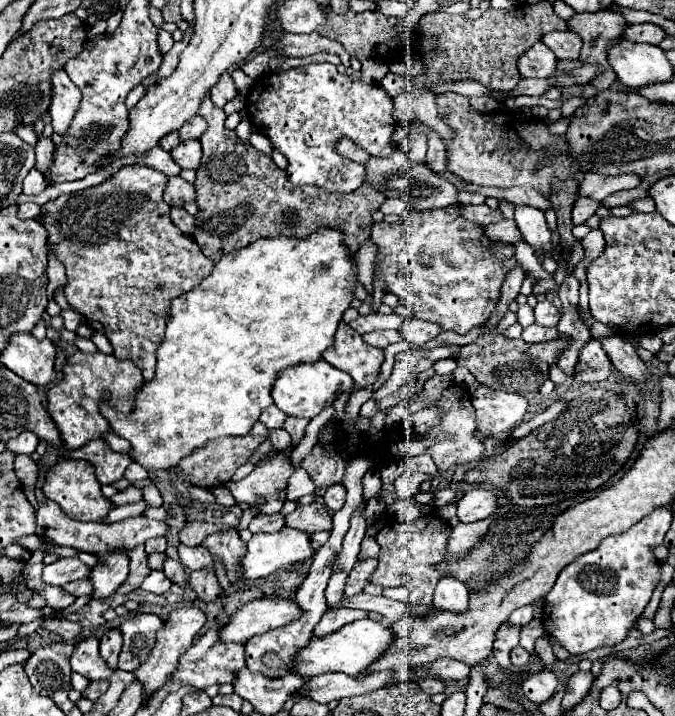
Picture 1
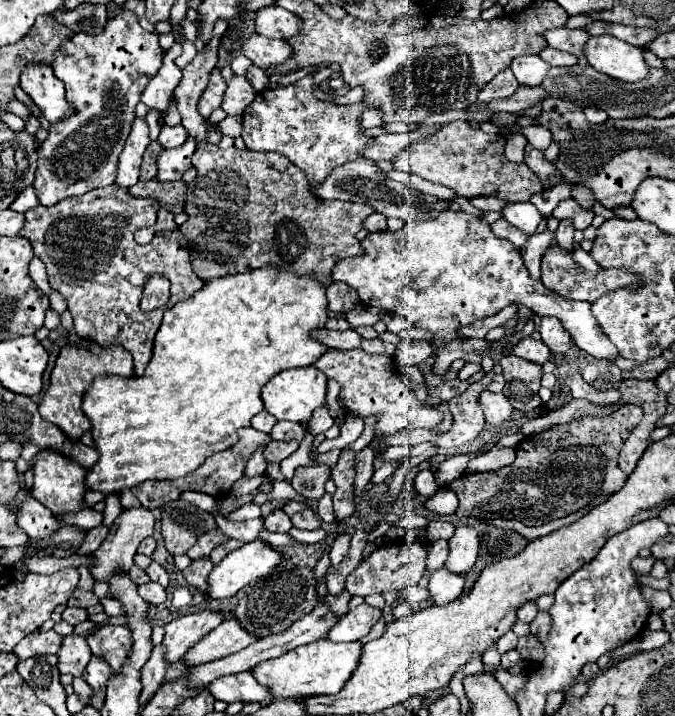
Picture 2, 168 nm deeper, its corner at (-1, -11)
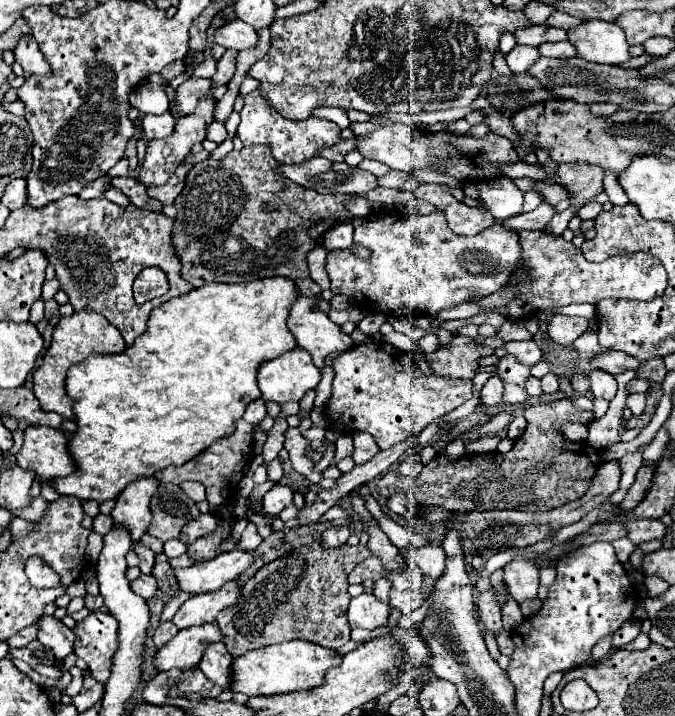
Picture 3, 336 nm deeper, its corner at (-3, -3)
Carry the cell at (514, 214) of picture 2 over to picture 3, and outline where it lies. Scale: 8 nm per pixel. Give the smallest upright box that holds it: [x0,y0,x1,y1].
[478,177,524,219]

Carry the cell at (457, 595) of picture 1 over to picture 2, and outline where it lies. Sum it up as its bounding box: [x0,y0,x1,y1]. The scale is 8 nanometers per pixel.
[428,569,464,605]

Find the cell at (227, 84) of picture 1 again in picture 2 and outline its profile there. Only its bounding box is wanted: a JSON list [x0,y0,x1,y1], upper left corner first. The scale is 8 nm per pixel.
[198,67,226,119]

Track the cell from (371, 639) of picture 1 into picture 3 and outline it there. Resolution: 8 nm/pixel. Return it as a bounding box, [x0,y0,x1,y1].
[232,639,344,695]

